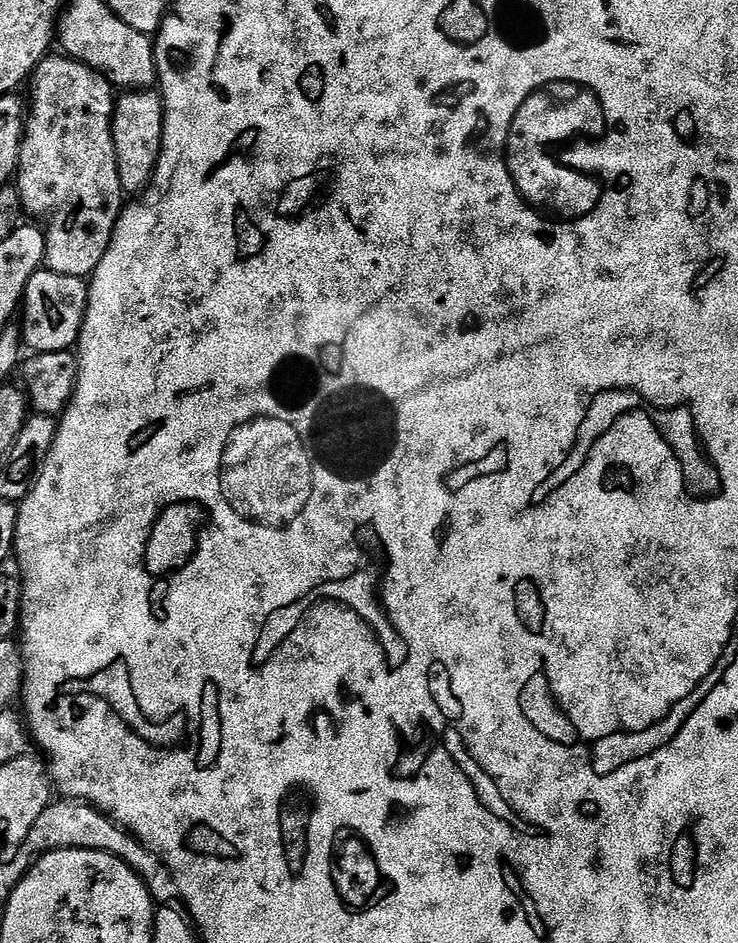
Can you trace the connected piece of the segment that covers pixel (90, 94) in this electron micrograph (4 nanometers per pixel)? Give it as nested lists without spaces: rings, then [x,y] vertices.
[[[49,54],[44,61],[32,71],[30,85],[32,84],[32,101],[29,99],[26,104],[26,119],[24,122],[24,137],[20,143],[20,159],[16,163],[14,175],[14,187],[18,193],[18,203],[25,213],[32,216],[48,216],[48,228],[43,229],[44,233],[44,264],[47,271],[57,272],[62,276],[79,276],[81,278],[91,277],[108,243],[112,240],[112,229],[116,225],[116,218],[122,211],[120,196],[122,189],[118,178],[118,168],[116,166],[116,151],[112,142],[112,109],[114,107],[113,85],[108,83],[108,79],[99,76],[84,64],[79,64],[77,60],[71,59],[63,54]]]

